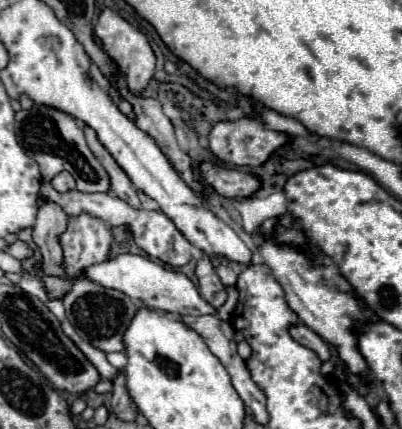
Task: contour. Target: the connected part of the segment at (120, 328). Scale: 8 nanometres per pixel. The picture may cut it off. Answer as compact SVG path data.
M74 278L70 292L68 292L68 296L62 298L62 302L66 308L68 322L74 326L74 330L80 334L82 340L90 342L94 348L104 350L104 352L122 352L124 350L122 336L124 336L132 316L136 314L136 306L128 296L124 296L122 292L116 292L116 290L108 290L92 280Z

